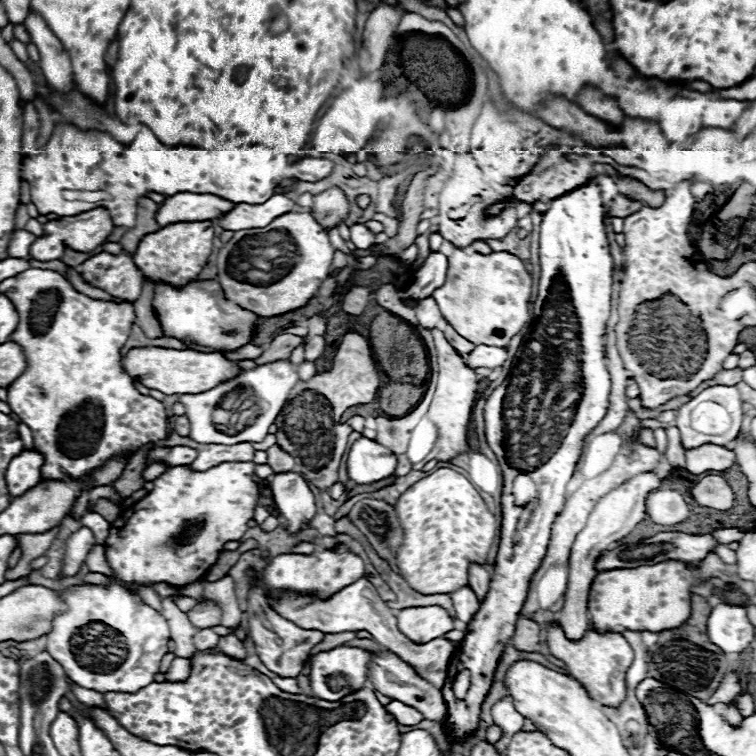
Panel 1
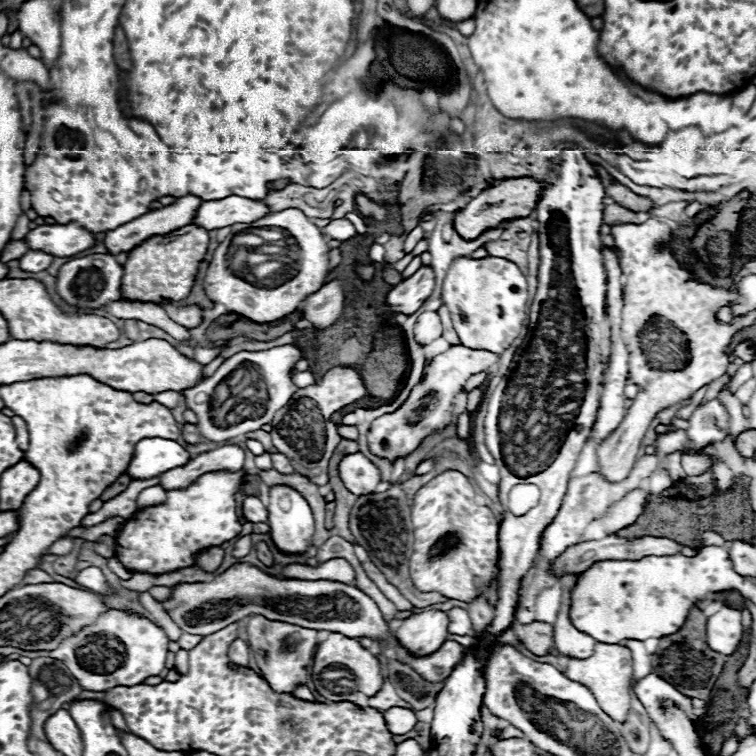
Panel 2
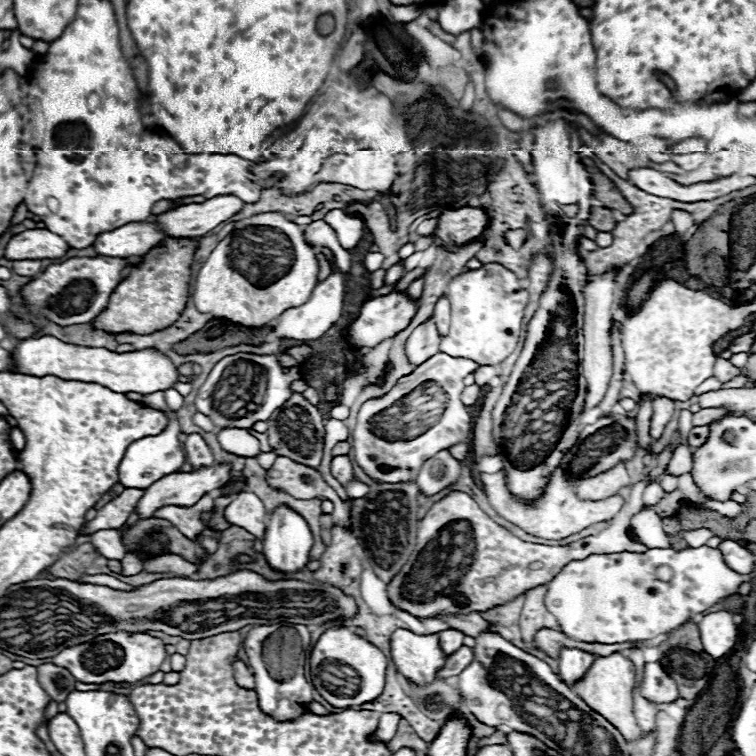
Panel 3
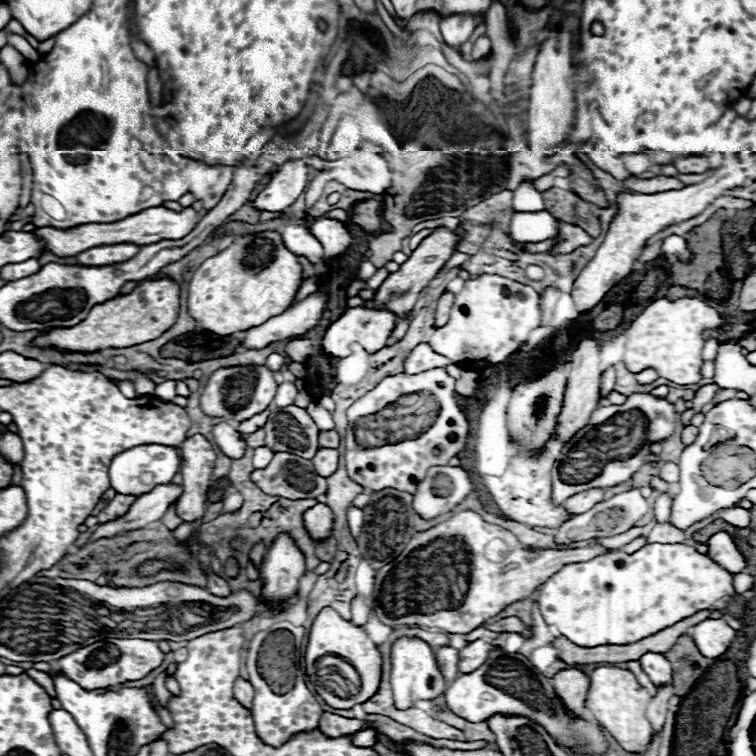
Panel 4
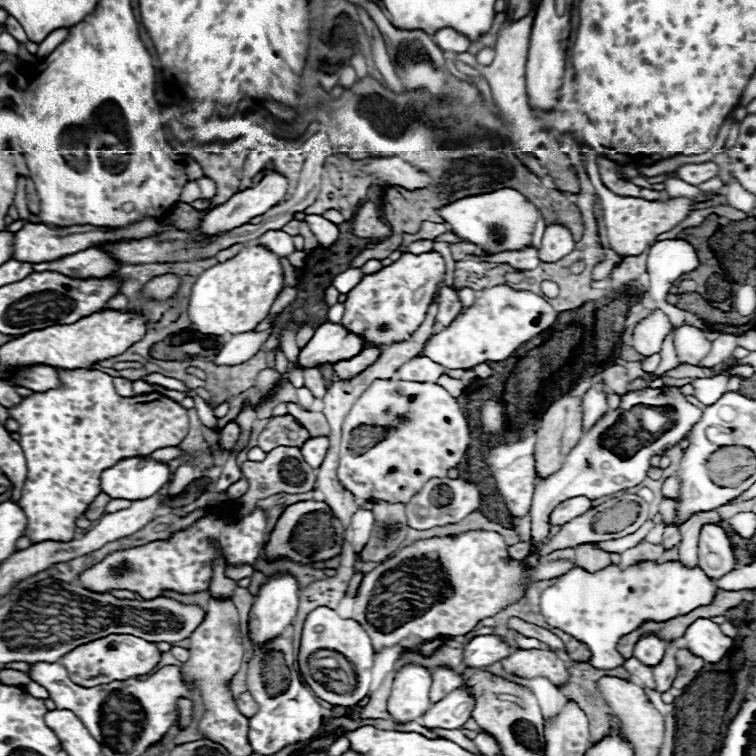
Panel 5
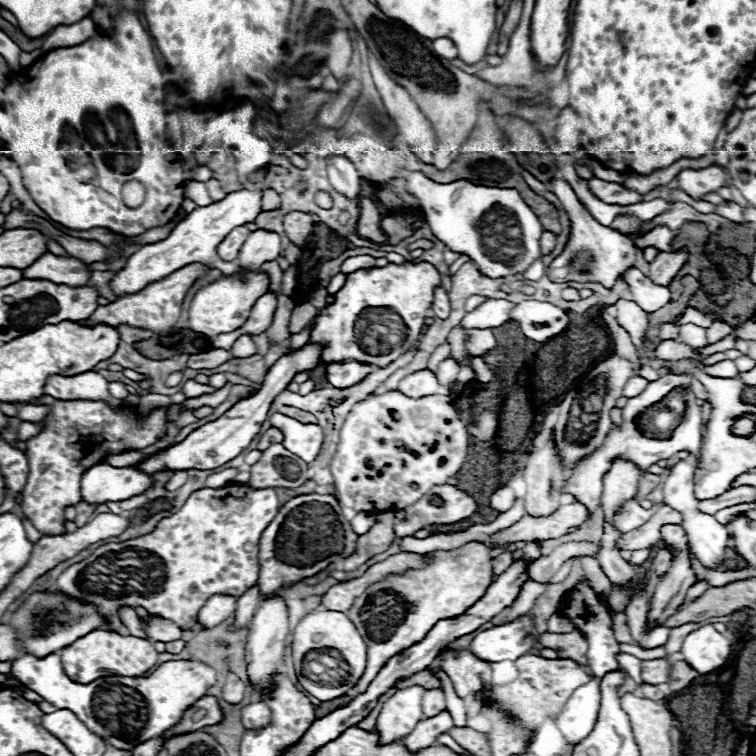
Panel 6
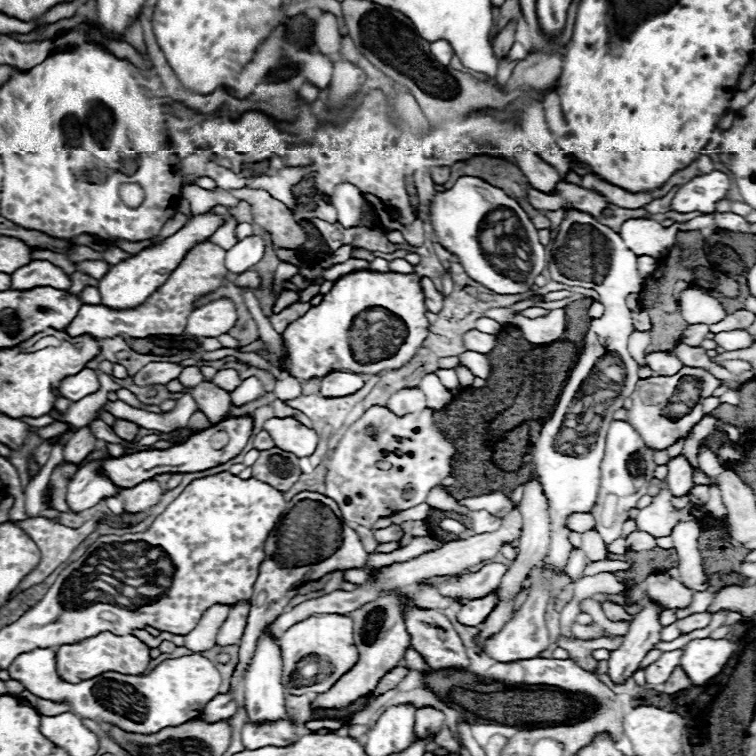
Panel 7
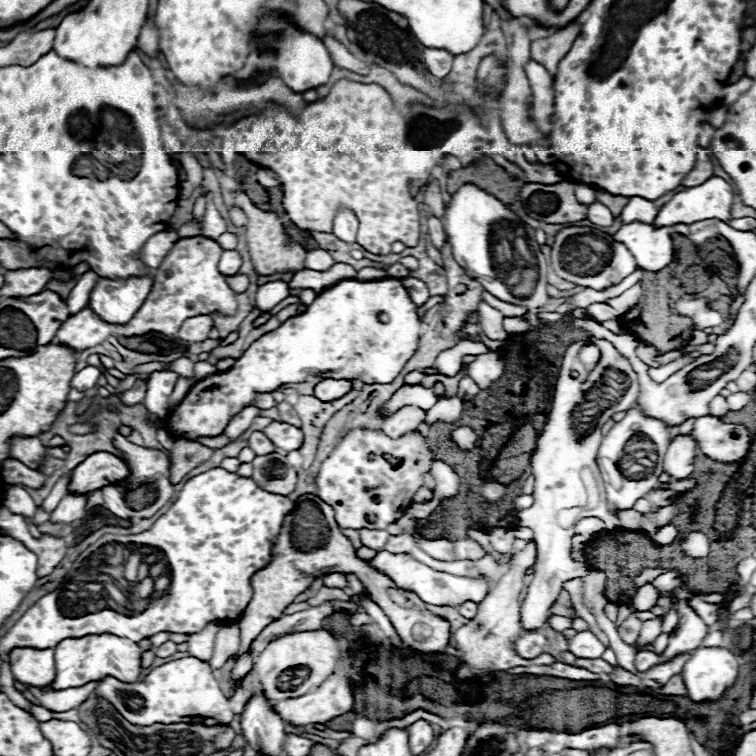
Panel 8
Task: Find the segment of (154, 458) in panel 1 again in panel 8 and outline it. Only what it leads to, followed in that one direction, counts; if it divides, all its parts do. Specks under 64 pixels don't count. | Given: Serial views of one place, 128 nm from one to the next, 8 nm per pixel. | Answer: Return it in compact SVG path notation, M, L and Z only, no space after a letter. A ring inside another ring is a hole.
M66 494L60 504L56 506L56 510L52 512L50 520L52 522L74 522L80 518L80 512L86 510L86 502L88 502L90 494Z

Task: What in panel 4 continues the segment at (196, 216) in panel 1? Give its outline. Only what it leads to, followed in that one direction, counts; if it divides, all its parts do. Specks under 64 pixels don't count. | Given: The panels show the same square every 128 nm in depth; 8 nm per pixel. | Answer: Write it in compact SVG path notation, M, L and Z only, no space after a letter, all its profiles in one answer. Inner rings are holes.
M102 244L102 246L94 246L88 248L84 252L80 252L76 258L76 264L118 264L122 260L128 260L130 256L136 256L140 250L140 246L136 244Z

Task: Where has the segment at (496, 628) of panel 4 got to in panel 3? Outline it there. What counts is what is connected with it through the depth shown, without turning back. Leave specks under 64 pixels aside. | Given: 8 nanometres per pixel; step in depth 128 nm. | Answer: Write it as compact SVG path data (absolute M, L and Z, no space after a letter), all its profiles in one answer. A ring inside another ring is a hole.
M476 612L470 614L450 614L450 622L446 622L458 630L462 630L466 636L476 636L478 632L490 628L490 622L486 622L484 618L480 618Z

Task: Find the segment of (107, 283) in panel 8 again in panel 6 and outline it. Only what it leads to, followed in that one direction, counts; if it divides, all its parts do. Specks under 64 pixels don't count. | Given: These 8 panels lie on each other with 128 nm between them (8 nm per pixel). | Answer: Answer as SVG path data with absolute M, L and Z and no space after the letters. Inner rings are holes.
M256 186L250 190L238 190L238 192L230 192L226 194L224 200L220 202L212 202L208 206L198 206L196 210L192 210L182 222L178 222L178 226L172 230L172 234L156 244L146 244L140 250L136 250L126 266L116 274L116 278L112 280L112 290L118 296L130 294L130 292L138 292L142 290L146 284L160 280L164 276L168 276L170 272L200 262L200 264L210 264L218 270L226 272L234 272L234 266L230 262L222 262L216 254L218 244L228 236L230 230L244 226L248 222L254 222L256 216L262 212L262 194L264 194L266 186Z

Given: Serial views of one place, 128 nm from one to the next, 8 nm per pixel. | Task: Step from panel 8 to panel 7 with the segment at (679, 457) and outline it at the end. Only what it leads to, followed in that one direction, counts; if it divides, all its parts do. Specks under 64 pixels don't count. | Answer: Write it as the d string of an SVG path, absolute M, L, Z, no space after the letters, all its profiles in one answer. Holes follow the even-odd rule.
M676 456L668 462L668 476L666 476L668 488L672 496L684 496L694 488L692 478L692 464L684 456Z

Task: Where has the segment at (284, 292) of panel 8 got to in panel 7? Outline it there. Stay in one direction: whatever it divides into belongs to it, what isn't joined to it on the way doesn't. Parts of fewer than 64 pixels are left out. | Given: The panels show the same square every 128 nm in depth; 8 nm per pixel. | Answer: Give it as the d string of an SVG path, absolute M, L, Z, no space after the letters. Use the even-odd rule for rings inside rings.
M282 262L282 264L278 266L278 270L276 270L276 282L274 282L276 290L278 290L278 292L282 292L280 282L282 282L282 280L290 280L290 278L292 278L292 276L296 276L298 272L300 272L300 268L298 268L298 266L288 264L288 262Z

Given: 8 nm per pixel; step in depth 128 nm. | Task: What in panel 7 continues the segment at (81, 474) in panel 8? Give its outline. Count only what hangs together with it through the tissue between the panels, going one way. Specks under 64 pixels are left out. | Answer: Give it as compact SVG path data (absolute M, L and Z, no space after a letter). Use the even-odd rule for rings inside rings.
M250 414L230 416L214 426L208 426L202 432L192 434L186 442L176 444L168 450L134 452L134 454L126 454L120 458L102 460L102 464L106 464L106 476L110 476L110 480L114 480L114 484L122 484L122 488L132 488L134 484L140 484L144 480L154 478L156 474L164 474L164 472L182 472L182 474L184 472L202 472L202 470L214 468L218 464L232 460L234 456L238 456L242 452L242 448L246 446L246 442L250 440L252 428L254 428L254 418Z

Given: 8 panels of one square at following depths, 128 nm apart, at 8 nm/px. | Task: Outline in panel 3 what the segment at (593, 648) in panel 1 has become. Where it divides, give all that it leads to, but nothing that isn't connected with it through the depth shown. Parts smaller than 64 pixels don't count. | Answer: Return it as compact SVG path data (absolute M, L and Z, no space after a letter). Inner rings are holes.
M614 652L610 656L596 656L588 672L572 688L578 692L578 696L582 696L582 700L586 700L586 704L590 704L590 708L606 716L606 720L610 720L610 724L614 724L628 740L638 738L640 728L632 712L632 692L636 688L636 668L632 660L624 658L620 652Z

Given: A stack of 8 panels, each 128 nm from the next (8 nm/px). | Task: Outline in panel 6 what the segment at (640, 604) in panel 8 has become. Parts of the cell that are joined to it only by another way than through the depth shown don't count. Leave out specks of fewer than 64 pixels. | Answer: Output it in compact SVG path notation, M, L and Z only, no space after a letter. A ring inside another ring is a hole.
M664 546L664 548L662 548L662 550L658 550L658 552L656 552L656 556L654 556L656 572L658 572L658 574L666 574L666 570L670 568L670 564L672 564L672 554L670 554L668 546Z

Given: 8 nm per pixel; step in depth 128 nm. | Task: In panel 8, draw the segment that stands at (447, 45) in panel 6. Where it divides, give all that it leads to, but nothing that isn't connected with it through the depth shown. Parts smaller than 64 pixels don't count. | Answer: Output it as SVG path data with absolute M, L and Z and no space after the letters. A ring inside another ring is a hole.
M424 48L422 60L426 60L426 68L430 68L430 72L434 72L434 76L446 78L452 68L454 54L450 54L444 48Z

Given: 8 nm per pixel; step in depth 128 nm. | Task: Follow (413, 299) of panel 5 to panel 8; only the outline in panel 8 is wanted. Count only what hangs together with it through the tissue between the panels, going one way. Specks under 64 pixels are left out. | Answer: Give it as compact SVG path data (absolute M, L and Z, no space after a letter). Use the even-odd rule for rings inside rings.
M354 278L340 280L318 294L306 312L256 340L230 370L208 376L192 386L182 404L170 414L168 430L176 438L188 440L218 436L234 414L252 404L256 392L270 392L286 382L306 382L310 376L356 378L364 384L392 382L414 356L420 326L418 306L410 300L400 278L380 278L372 282ZM380 312L388 316L386 324L378 320Z

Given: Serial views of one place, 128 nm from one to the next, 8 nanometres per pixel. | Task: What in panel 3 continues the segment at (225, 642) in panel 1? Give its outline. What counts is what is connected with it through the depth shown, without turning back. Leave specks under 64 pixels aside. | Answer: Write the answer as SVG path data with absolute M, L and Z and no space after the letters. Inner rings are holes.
M238 658L234 660L234 678L238 680L238 684L242 684L244 688L254 688L254 674L250 672L250 668Z

